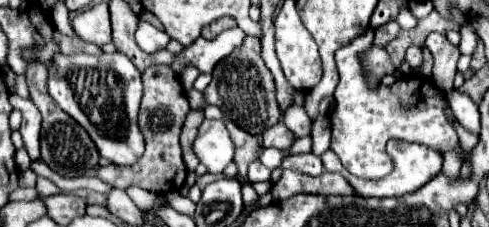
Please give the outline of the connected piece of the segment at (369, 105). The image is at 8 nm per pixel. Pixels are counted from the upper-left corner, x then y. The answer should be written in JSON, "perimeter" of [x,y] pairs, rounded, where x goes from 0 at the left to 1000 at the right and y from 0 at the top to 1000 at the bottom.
{"perimeter":[[[753,128],[740,163],[728,163],[716,198],[691,216],[685,269],[691,278],[695,357],[683,401],[679,533],[679,665],[699,700],[699,727],[722,771],[748,789],[777,789],[804,744],[804,709],[789,670],[793,612],[855,621],[892,665],[912,665],[941,648],[928,568],[908,515],[904,436],[888,374],[859,339],[826,339],[806,374],[773,374],[761,401],[744,348],[744,304],[736,286],[736,233],[757,216],[765,137]]]}

